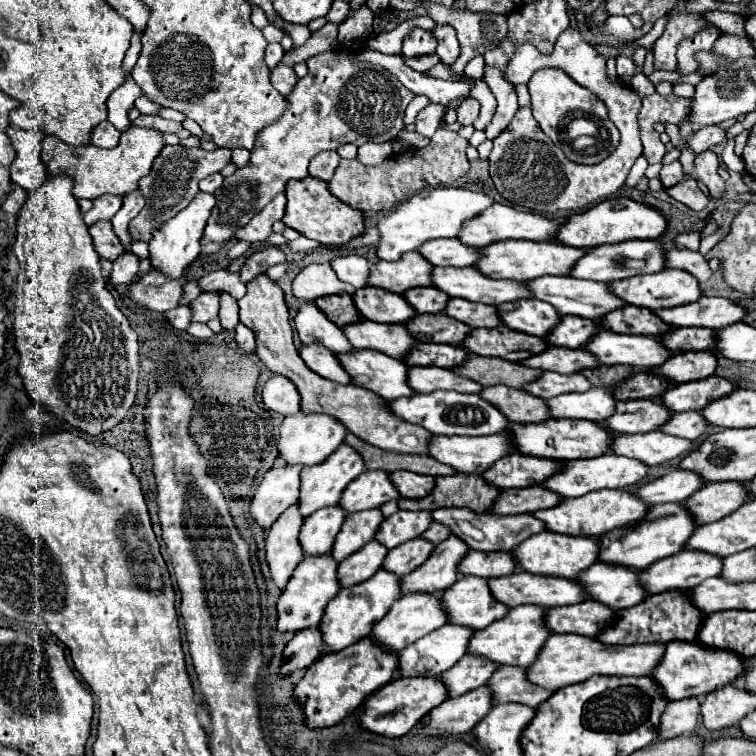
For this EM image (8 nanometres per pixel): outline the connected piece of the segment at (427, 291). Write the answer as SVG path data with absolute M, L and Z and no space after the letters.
M437 287L411 289L405 293L405 299L417 313L443 313L449 303L449 295Z

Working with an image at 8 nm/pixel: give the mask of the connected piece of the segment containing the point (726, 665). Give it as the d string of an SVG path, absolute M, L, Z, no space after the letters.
M671 641L667 645L663 663L657 665L657 669L653 671L653 677L657 677L657 681L661 681L661 687L665 687L665 693L667 693L665 697L671 697L671 701L675 701L675 699L683 699L683 697L707 695L723 685L729 685L743 671L745 671L743 657L733 651L705 647L697 641Z

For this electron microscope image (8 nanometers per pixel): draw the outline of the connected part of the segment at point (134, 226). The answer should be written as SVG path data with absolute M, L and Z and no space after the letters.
M183 145L163 147L163 151L159 153L159 157L153 163L151 173L139 181L137 189L145 197L147 205L129 223L131 237L141 239L141 241L149 241L151 231L157 229L157 225L161 225L161 221L167 221L169 217L173 217L175 213L179 213L181 209L185 209L185 205L189 205L193 201L195 193L199 191L199 181L217 173L217 171L221 171L229 161L231 161L231 149L205 151L205 149L199 149L199 147L187 149Z

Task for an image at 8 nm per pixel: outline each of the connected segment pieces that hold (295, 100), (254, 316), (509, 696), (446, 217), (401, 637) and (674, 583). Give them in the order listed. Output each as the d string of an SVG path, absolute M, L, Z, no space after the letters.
M331 49L325 51L317 57L307 59L307 67L309 73L297 81L297 85L293 87L291 95L287 97L287 107L285 113L273 121L271 125L267 125L265 129L261 129L257 133L257 141L255 141L255 149L251 151L251 159L249 159L249 167L241 167L237 169L231 177L227 177L221 185L221 191L215 191L217 197L217 205L211 209L211 217L207 221L207 227L203 231L201 237L201 245L207 243L225 243L229 239L233 239L235 229L247 225L247 221L257 215L277 193L285 191L287 181L291 179L305 179L307 167L311 157L315 157L321 151L327 149L337 149L345 143L353 143L353 145L363 145L363 143L383 143L383 141L391 141L403 127L403 117L405 117L405 107L409 105L409 101L415 97L409 89L405 89L401 85L401 81L397 77L393 77L393 73L389 73L387 69L381 69L379 65L371 65L371 63L363 63L357 61L355 55L359 55L361 51L347 51L347 49Z
M265 273L257 275L247 283L247 293L239 299L239 319L249 329L253 329L257 339L257 355L259 359L279 375L289 377L299 393L301 393L301 411L303 413L331 413L333 417L341 419L343 425L357 435L359 439L367 441L369 445L375 445L379 449L387 451L399 451L399 453L417 453L427 455L429 445L433 441L433 433L429 433L421 425L405 423L401 421L387 405L383 397L377 393L371 393L369 389L357 387L357 385L339 385L329 379L323 379L321 375L313 373L305 361L299 357L299 351L293 345L293 329L289 325L289 311L283 299L281 287L271 281Z
M499 667L497 673L489 679L489 687L493 691L495 703L523 703L529 707L539 707L545 699L549 699L555 691L537 687L527 679L525 667Z
M437 187L437 189L425 189L405 203L401 203L391 215L383 217L379 221L379 233L381 241L377 247L377 255L383 261L397 261L403 253L419 249L423 243L431 239L441 239L441 237L459 237L459 231L465 221L481 215L485 209L489 209L495 203L485 193L479 191L469 191L461 187Z
M433 591L433 593L407 593L401 597L401 601L397 601L397 605L393 605L393 609L387 613L387 617L383 617L375 627L371 637L375 637L375 641L379 645L383 645L385 649L391 651L403 651L407 645L415 643L417 639L425 637L427 633L443 627L449 623L449 617L445 615L443 609L443 601L441 601L443 591Z
M683 549L675 557L665 557L665 561L657 561L645 569L645 585L649 585L649 593L663 593L671 589L693 589L709 577L717 577L723 571L723 559L717 555L709 555L705 551L689 551Z

